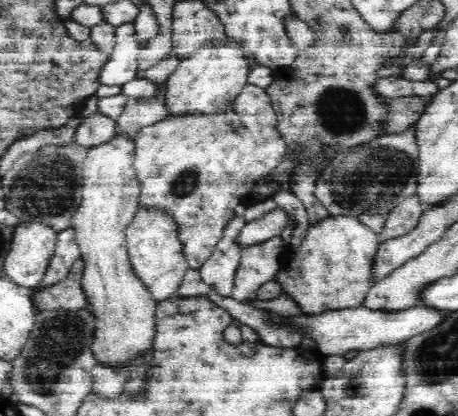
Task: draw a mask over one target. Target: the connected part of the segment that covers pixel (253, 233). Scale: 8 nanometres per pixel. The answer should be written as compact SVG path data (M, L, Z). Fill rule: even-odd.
M277 207L273 212L265 213L264 217L259 217L255 221L247 222L238 235L240 247L251 247L255 243L263 243L268 239L277 237L285 229L288 217L284 211Z

